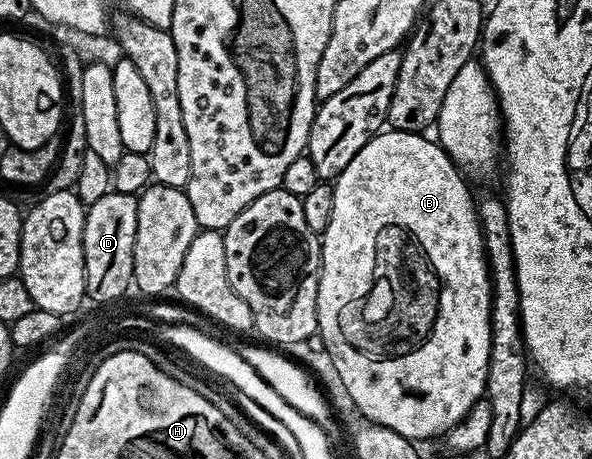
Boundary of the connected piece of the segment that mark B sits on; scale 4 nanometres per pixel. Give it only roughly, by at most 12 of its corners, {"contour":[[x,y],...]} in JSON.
{"contour":[[383,129],[332,182],[317,337],[361,417],[483,401],[475,195]]}

